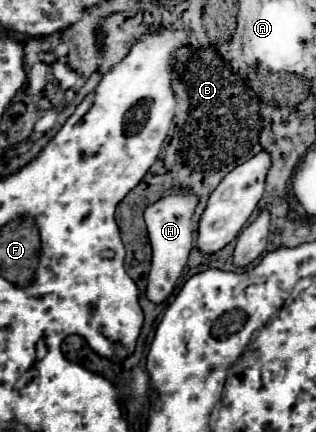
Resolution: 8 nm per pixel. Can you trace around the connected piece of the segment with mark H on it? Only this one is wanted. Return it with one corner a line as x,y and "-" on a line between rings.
179,191
173,195
165,195
145,211
145,225
149,233
149,243
153,249
151,271
149,271
149,285
147,285
147,299
153,303
163,303
171,295
177,285
177,279
187,263
189,251
193,249
193,223
191,215
195,211
197,199
187,191

